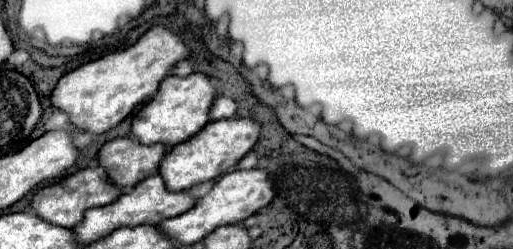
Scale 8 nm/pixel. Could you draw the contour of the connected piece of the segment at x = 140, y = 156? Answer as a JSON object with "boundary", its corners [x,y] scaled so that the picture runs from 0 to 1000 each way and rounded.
{"boundary":[[[224,554],[216,570],[209,570],[197,602],[193,602],[193,659],[209,675],[212,715],[236,747],[236,755],[259,755],[263,739],[271,739],[275,723],[283,723],[294,699],[306,699],[310,659],[322,627],[322,586],[318,578],[298,578],[298,586],[283,586],[267,562],[255,554]]]}

